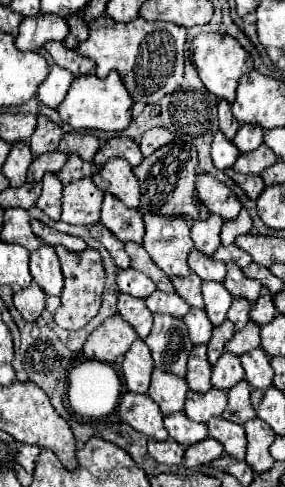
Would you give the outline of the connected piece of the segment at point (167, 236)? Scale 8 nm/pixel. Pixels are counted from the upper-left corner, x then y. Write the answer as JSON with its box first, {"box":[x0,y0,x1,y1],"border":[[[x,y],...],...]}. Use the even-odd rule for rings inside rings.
{"box":[142,213,192,277],"border":[[[144,213],[146,235],[142,247],[150,259],[170,277],[188,275],[186,257],[192,249],[190,227],[186,219],[164,219],[154,213]]]}

